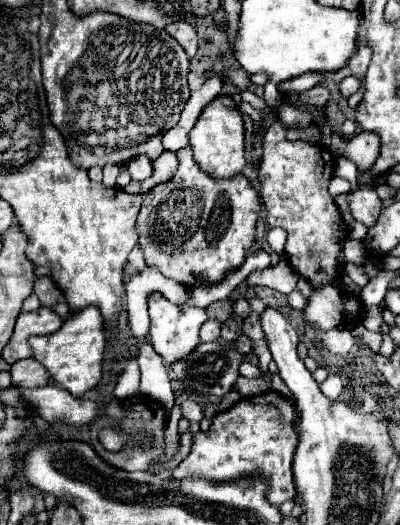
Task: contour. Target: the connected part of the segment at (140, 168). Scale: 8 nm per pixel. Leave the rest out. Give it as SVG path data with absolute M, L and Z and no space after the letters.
M144 154L136 156L136 158L130 162L128 170L130 170L130 174L132 174L134 180L146 180L146 178L150 178L150 176L154 174L152 160L150 160L148 156L144 156Z

